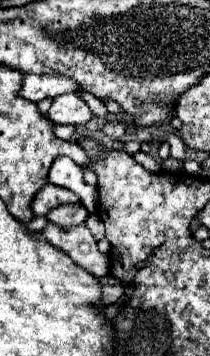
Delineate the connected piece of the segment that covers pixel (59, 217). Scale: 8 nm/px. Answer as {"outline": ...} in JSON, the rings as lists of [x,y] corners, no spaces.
{"outline":[[[63,204],[63,206],[57,206],[55,210],[51,210],[45,218],[47,222],[51,224],[57,224],[61,228],[69,228],[69,226],[77,226],[81,222],[85,222],[89,216],[87,208],[85,206],[73,206],[73,204]]]}

